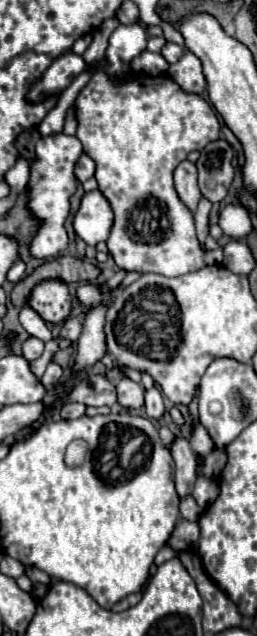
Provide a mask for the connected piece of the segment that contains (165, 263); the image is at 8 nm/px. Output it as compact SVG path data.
M98 71L90 77L76 99L76 119L76 137L80 139L84 153L96 161L96 181L114 211L114 227L106 243L118 267L126 271L154 271L166 277L178 277L198 271L204 265L220 265L223 262L223 249L200 249L194 231L194 215L178 199L172 181L176 165L184 161L190 151L202 151L210 141L220 137L220 121L208 101L186 93L170 77L132 77L122 85L116 85L104 71Z

